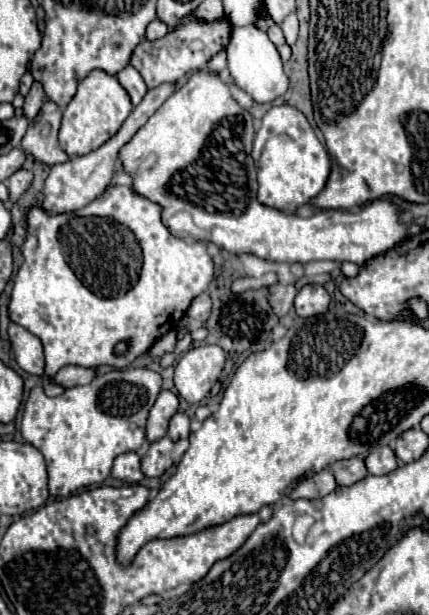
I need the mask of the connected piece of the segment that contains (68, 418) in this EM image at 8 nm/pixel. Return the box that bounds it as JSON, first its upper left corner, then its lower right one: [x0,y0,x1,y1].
[21,368,161,498]

